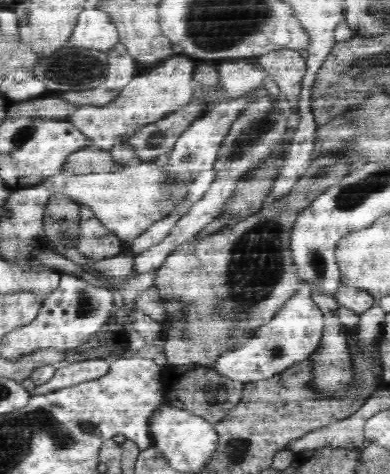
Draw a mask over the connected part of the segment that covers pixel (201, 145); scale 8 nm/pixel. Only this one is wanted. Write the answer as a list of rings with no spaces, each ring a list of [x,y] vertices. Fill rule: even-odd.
[[[262,88],[255,89],[239,99],[223,100],[215,105],[213,109],[203,112],[185,132],[179,136],[173,151],[169,152],[169,161],[167,165],[171,165],[171,177],[183,177],[183,173],[194,173],[199,175],[201,171],[212,169],[218,156],[218,149],[221,142],[225,139],[231,124],[239,115],[239,112],[248,106],[259,94],[267,94]]]

